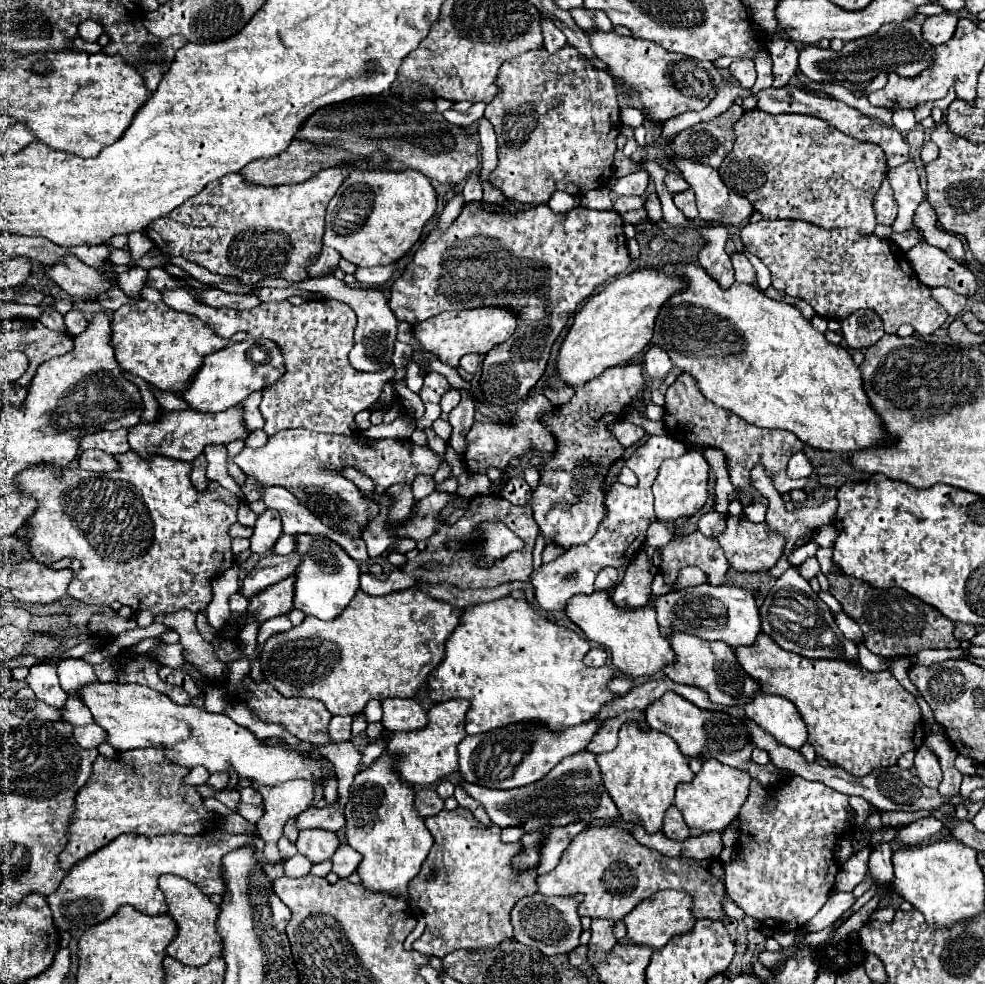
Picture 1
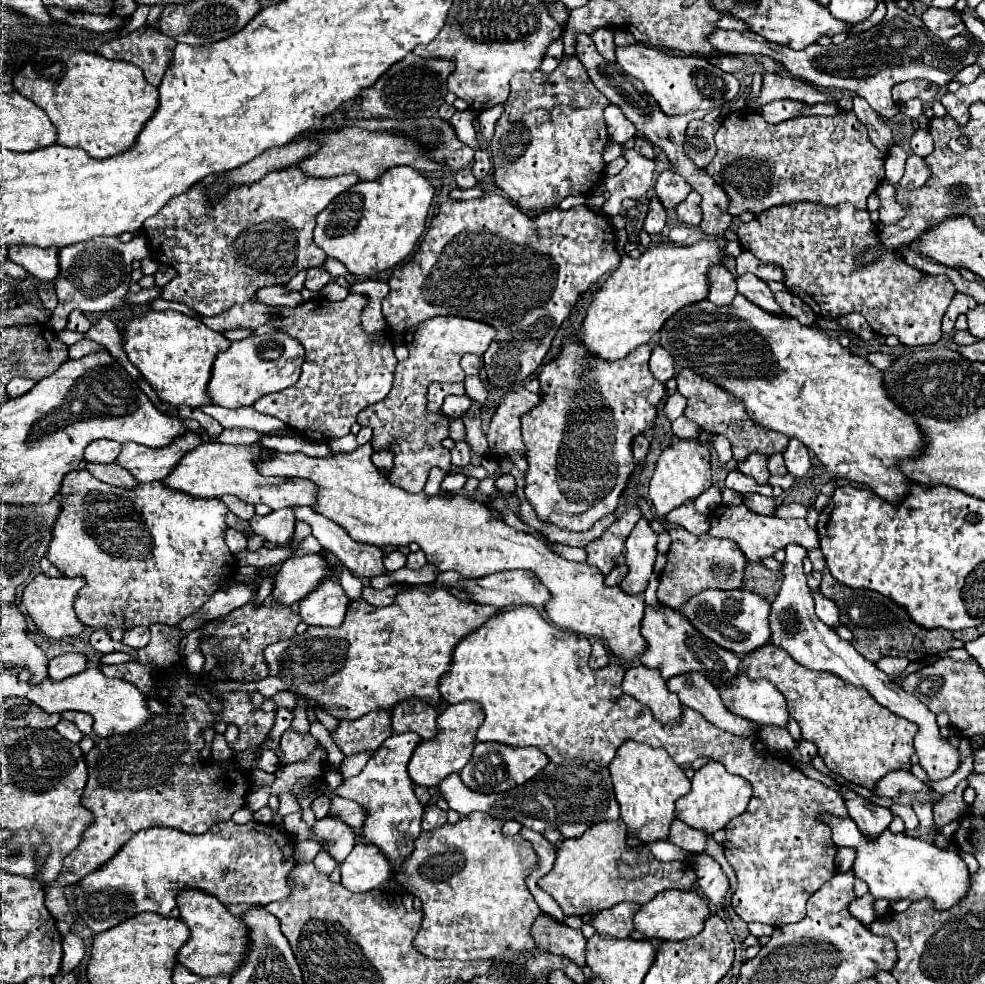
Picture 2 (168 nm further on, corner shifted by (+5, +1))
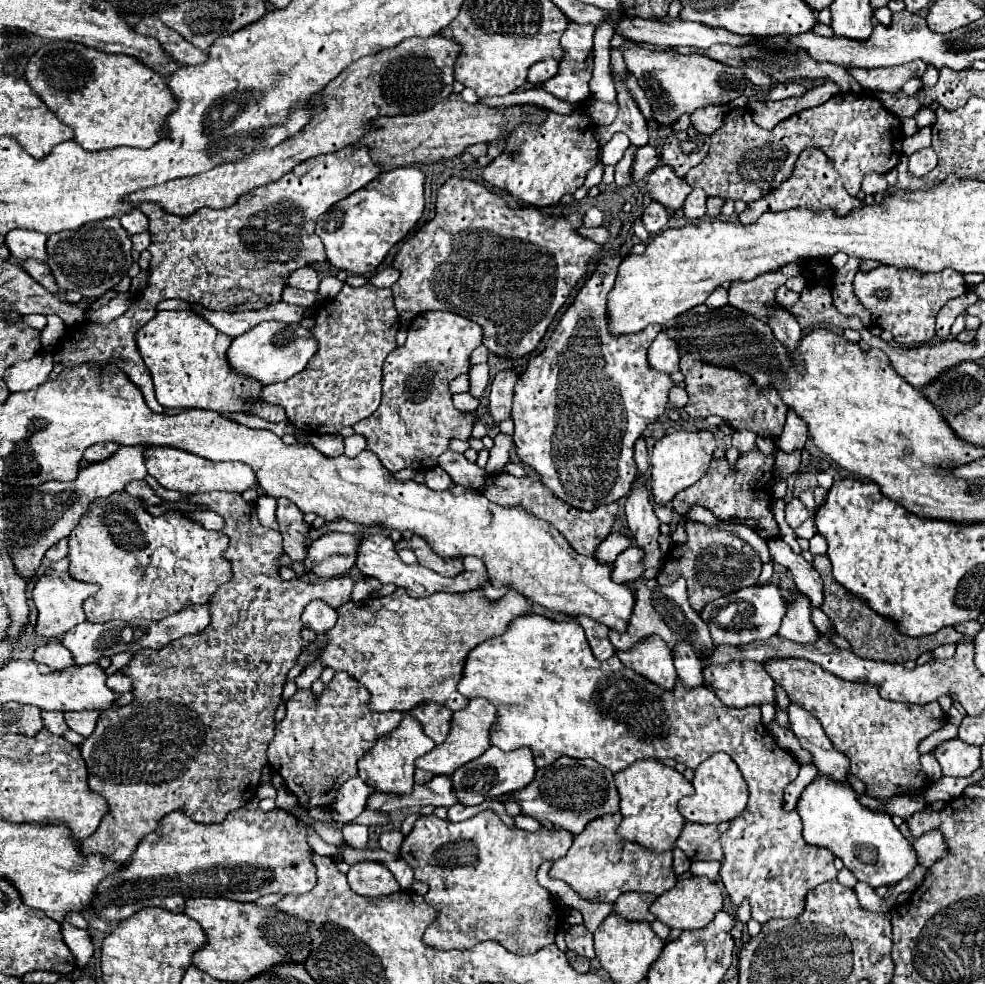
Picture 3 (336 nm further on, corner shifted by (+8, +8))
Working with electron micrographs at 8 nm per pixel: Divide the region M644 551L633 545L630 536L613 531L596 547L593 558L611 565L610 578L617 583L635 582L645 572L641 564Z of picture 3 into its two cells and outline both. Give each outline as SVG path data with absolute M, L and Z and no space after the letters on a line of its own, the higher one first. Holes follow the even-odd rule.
M613 531L596 547L593 558L601 564L613 565L620 552L633 545L630 536Z
M630 545L625 551L620 552L611 567L610 578L617 583L635 582L641 579L645 572L641 564L644 551L638 546Z

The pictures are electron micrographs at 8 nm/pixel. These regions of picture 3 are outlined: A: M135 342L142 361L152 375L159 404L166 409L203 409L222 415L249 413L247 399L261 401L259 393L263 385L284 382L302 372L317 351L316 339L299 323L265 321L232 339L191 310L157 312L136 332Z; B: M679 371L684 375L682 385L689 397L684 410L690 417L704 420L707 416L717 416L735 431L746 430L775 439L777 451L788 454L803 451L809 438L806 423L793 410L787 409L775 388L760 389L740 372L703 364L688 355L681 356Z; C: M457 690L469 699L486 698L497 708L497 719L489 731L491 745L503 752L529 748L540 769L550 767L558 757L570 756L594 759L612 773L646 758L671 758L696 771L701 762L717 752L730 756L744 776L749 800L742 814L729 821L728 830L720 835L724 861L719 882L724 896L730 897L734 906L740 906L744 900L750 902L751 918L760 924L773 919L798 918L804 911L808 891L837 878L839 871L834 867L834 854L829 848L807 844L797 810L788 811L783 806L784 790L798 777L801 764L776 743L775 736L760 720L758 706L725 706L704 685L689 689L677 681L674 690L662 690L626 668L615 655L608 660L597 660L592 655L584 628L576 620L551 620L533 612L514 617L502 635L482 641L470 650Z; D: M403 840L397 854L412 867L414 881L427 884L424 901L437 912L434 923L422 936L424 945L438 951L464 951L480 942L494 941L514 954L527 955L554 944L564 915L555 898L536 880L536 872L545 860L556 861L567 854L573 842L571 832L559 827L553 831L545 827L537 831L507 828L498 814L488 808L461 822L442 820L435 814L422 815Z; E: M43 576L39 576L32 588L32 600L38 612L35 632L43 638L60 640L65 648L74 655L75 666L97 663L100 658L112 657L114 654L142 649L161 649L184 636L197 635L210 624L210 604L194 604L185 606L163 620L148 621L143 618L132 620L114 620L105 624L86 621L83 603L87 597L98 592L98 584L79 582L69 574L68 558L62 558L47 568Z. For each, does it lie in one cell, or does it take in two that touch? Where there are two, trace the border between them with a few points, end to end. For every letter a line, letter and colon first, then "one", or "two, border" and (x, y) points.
A: two, border (232, 339), (226, 353), (228, 367), (240, 375), (256, 379), (262, 385)
B: two, border (787, 409), (781, 431), (774, 438)
C: one
D: one
E: two, border (85, 621), (74, 625), (60, 640)

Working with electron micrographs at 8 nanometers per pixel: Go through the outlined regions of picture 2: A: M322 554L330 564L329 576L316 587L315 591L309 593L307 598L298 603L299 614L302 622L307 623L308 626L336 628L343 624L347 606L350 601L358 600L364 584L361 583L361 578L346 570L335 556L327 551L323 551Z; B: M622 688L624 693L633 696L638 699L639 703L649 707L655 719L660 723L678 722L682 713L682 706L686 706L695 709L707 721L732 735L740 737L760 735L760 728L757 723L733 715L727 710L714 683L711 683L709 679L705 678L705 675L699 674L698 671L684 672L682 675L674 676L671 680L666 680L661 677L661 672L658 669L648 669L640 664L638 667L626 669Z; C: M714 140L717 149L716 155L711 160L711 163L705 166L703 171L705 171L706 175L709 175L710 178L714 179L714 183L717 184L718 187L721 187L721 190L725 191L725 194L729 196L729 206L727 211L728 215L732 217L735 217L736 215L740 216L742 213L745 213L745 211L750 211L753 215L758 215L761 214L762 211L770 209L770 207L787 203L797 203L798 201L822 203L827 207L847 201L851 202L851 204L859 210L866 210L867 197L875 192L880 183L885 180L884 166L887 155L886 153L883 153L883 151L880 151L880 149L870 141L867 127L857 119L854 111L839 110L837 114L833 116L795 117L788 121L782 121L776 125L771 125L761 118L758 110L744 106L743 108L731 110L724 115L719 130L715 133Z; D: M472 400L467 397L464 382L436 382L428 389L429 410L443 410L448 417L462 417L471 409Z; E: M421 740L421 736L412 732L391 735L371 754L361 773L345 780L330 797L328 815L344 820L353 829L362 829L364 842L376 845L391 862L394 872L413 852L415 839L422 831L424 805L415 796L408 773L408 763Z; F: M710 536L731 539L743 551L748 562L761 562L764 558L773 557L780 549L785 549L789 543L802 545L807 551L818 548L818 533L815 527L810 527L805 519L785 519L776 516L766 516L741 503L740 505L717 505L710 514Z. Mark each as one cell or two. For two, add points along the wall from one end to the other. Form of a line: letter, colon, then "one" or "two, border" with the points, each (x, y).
A: two, border (343, 567), (337, 574), (337, 583), (350, 600)
B: two, border (666, 680), (667, 687), (677, 696), (682, 705)
C: one
D: two, border (466, 394), (450, 394), (443, 401), (439, 407), (440, 409)
E: two, border (334, 794), (355, 800), (362, 806), (366, 813), (362, 828)
F: one

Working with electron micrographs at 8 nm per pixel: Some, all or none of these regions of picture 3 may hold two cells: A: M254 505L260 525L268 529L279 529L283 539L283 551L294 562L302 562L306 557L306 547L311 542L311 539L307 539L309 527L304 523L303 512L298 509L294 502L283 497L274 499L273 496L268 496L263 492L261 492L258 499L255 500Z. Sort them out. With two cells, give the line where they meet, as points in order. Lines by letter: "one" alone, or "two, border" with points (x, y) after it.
A: two, border (277, 499), (274, 515), (279, 528)

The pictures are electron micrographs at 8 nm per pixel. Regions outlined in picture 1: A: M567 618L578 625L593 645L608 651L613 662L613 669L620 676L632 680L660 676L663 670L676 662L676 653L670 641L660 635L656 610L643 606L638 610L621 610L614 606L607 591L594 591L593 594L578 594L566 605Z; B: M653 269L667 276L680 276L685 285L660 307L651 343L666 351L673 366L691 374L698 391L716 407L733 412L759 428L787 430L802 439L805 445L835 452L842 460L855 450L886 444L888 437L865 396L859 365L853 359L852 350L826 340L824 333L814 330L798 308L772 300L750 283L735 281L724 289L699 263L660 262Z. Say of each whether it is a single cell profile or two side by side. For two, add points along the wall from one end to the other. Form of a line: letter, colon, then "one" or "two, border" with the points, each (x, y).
A: one
B: one

